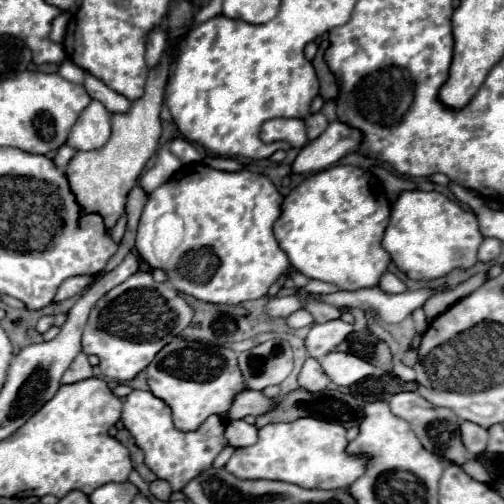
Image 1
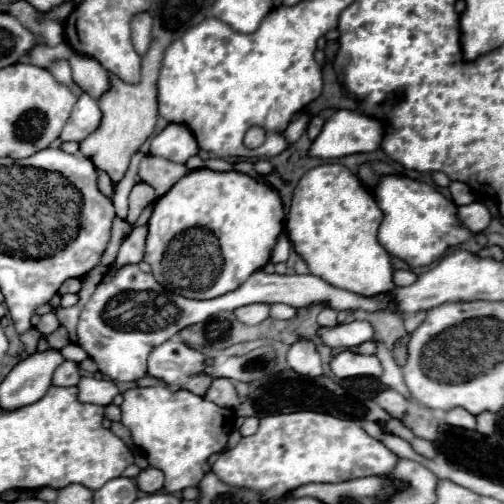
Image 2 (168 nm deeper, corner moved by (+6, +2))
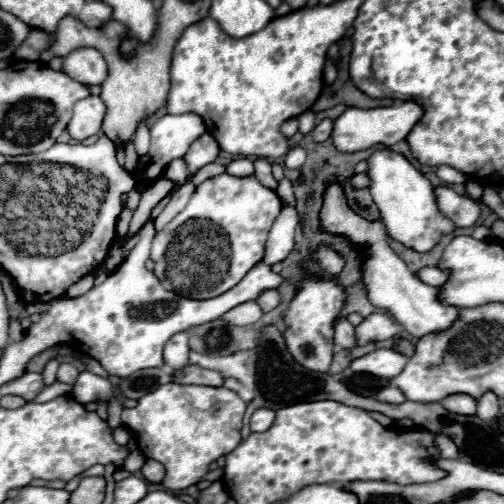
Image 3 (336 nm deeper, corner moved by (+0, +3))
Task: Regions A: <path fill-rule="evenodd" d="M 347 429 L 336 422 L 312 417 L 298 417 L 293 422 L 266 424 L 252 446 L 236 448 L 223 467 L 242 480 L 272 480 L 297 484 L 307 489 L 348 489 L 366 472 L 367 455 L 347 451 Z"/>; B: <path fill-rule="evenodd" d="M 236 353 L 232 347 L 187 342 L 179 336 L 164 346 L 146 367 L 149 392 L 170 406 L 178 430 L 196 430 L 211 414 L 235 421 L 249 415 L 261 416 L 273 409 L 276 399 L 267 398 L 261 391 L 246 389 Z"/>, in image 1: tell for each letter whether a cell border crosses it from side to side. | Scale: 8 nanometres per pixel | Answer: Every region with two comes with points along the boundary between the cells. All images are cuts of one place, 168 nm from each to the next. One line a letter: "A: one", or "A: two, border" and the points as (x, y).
A: one
B: two, border (245, 389), (240, 389), (231, 398), (225, 416)

